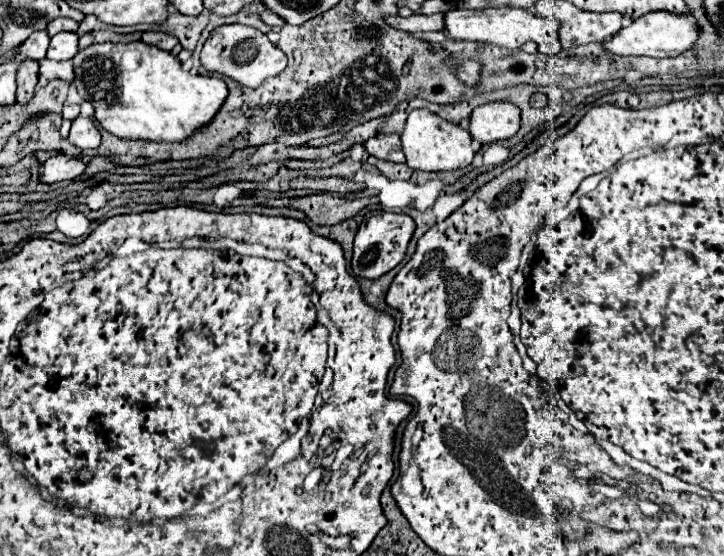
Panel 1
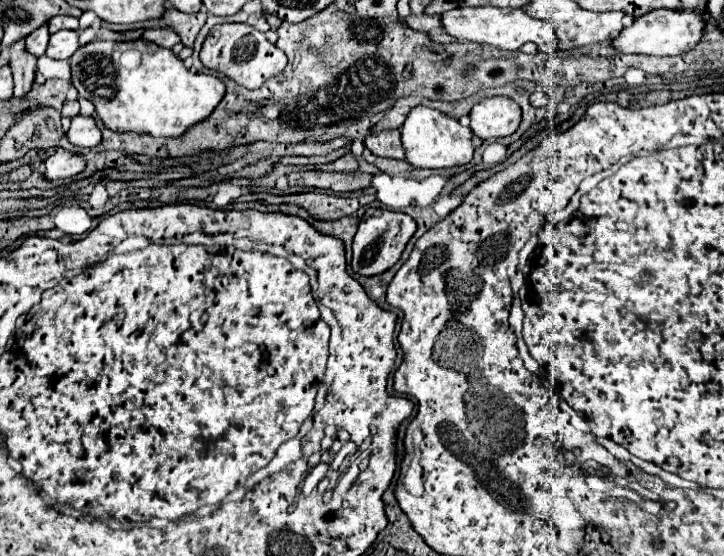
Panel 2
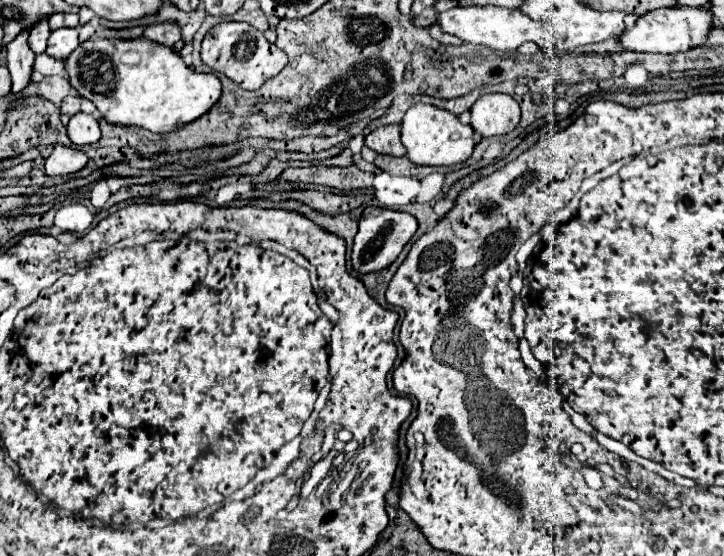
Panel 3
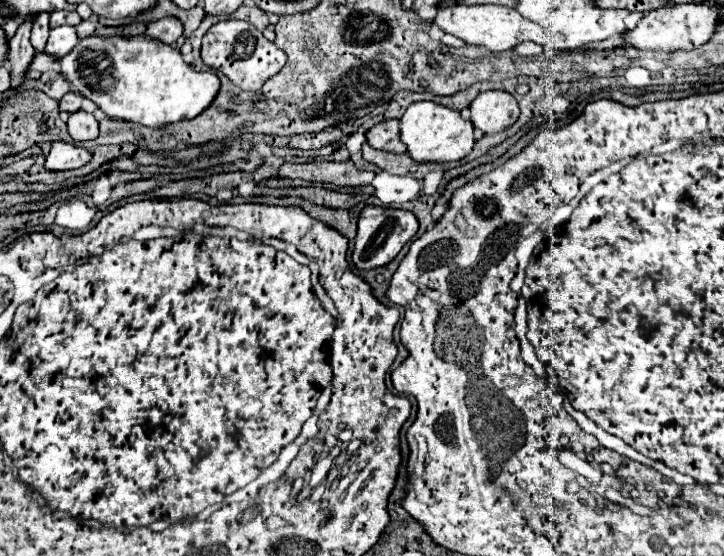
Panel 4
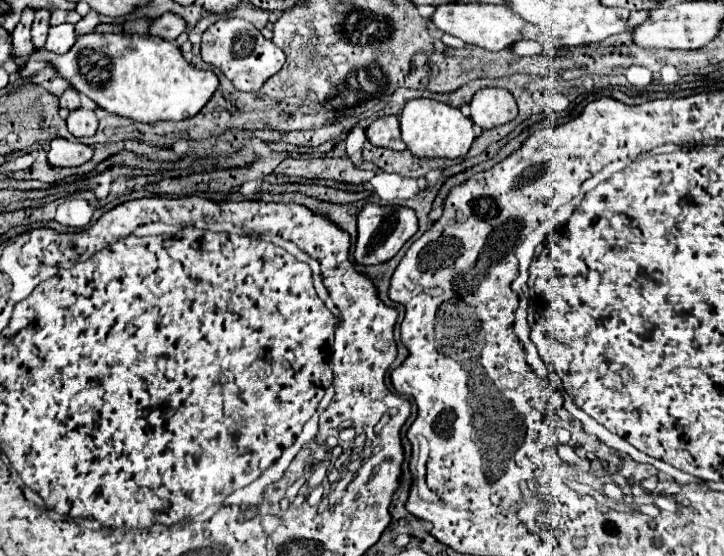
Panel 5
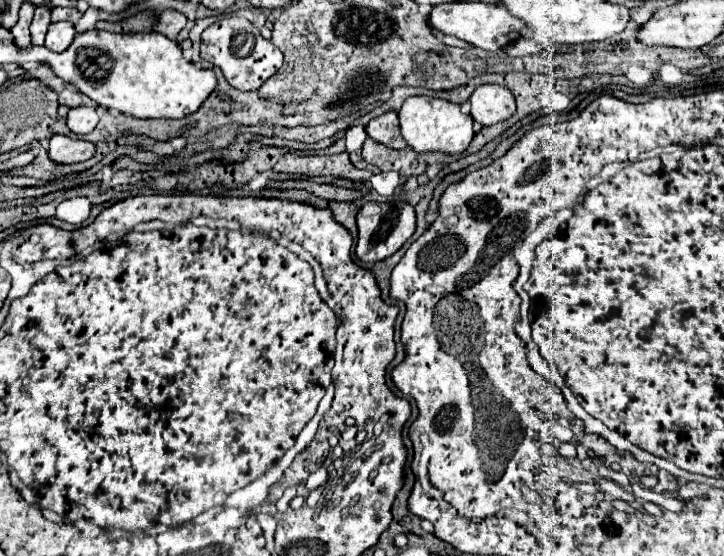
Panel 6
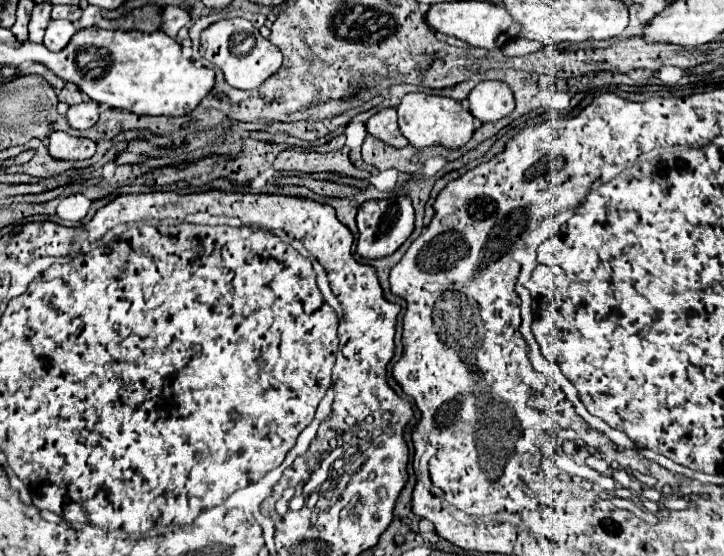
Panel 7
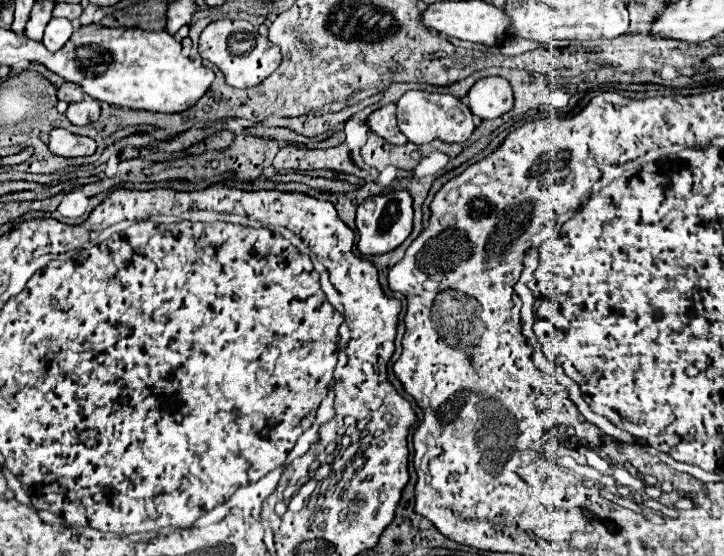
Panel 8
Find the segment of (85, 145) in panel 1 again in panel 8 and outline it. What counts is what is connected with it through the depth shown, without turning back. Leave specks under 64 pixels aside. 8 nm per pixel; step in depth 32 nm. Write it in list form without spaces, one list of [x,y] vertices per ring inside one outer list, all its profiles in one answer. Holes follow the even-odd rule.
[[[92,98],[82,100],[82,102],[74,102],[74,104],[70,104],[66,116],[74,126],[88,126],[88,124],[98,120],[100,104],[96,100],[92,100]]]

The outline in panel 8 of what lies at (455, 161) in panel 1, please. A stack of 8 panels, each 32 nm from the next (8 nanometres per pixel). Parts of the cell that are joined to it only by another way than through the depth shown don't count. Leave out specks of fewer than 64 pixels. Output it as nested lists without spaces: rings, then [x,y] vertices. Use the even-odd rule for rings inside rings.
[[[410,90],[398,100],[396,116],[400,132],[416,146],[430,144],[432,140],[442,140],[446,144],[460,144],[466,142],[474,132],[470,108],[450,94],[430,94],[424,90]]]

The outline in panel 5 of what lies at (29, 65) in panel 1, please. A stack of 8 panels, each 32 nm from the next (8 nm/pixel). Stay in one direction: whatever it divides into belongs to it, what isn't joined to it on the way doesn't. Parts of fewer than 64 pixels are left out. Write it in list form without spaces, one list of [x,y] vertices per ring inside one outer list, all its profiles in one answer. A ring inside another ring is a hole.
[[[24,10],[20,24],[16,26],[14,34],[12,34],[12,44],[14,44],[14,58],[16,58],[16,70],[22,70],[28,56],[34,52],[32,42],[30,42],[30,26],[34,20],[34,12],[32,10]]]

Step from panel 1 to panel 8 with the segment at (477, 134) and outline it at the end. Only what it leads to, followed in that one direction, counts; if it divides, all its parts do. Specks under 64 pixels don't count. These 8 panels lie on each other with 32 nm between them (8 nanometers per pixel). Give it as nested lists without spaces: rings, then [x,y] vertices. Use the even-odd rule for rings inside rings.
[[[482,78],[468,92],[468,108],[480,120],[494,120],[514,108],[512,88],[504,78]]]

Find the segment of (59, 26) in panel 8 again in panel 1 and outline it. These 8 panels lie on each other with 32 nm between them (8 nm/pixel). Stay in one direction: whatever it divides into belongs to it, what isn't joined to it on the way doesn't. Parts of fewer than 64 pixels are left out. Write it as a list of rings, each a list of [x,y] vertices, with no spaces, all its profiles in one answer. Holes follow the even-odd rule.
[[[60,32],[50,40],[48,58],[50,60],[72,60],[78,52],[78,36],[72,32]]]

